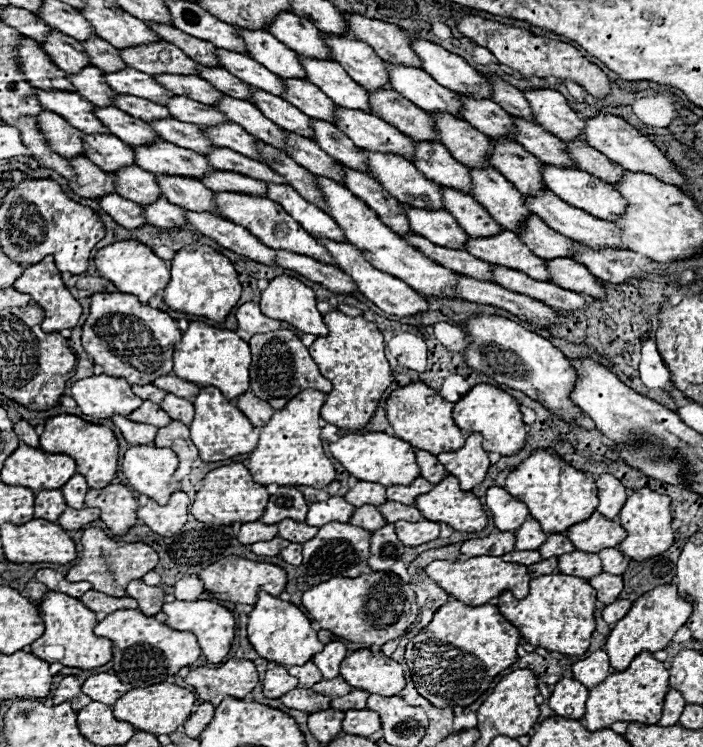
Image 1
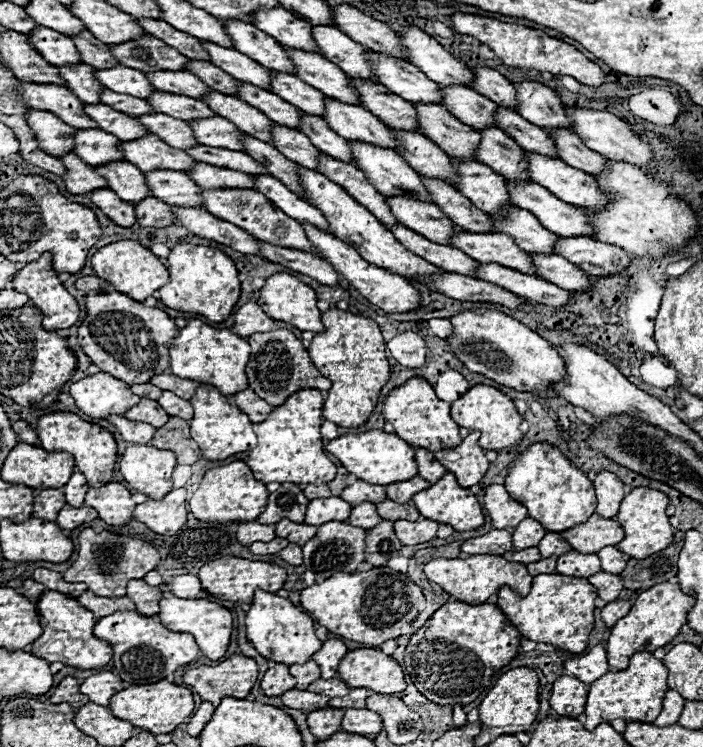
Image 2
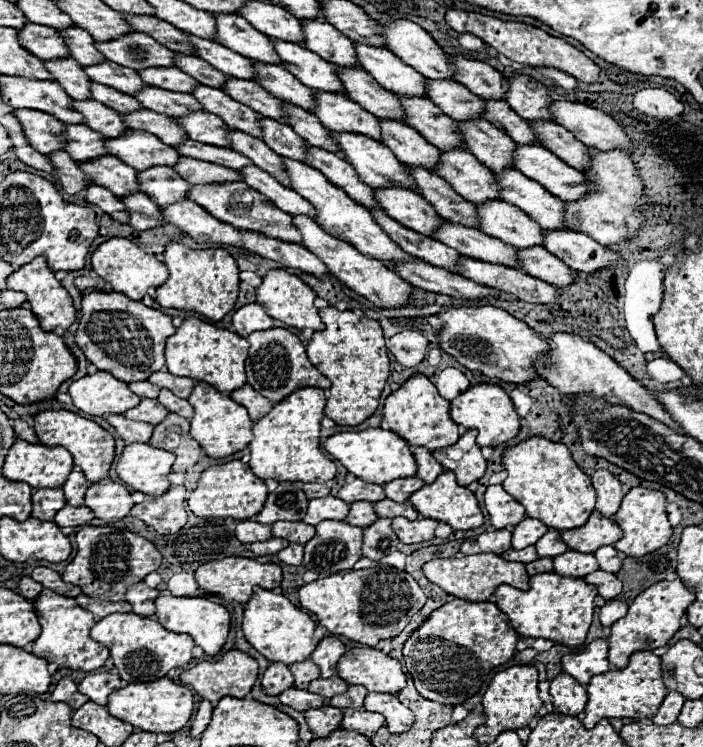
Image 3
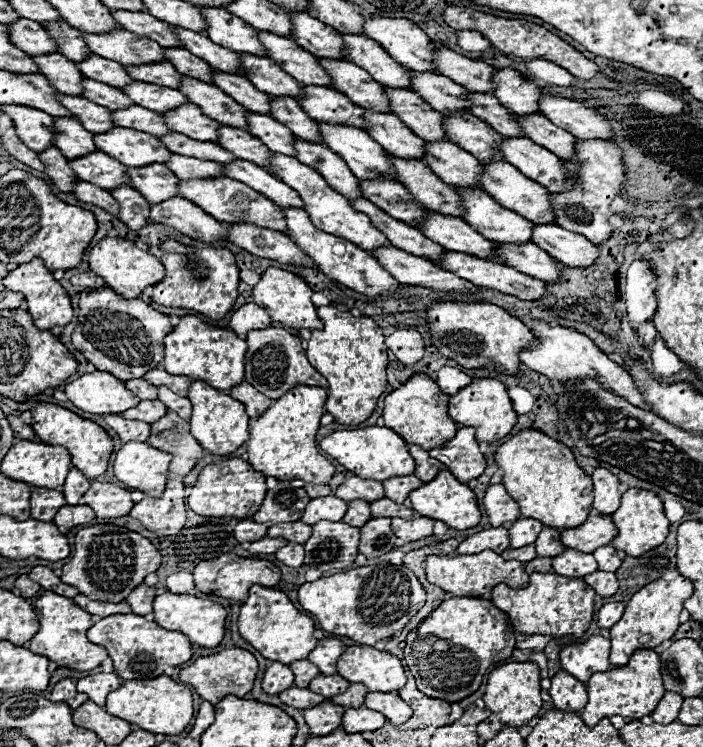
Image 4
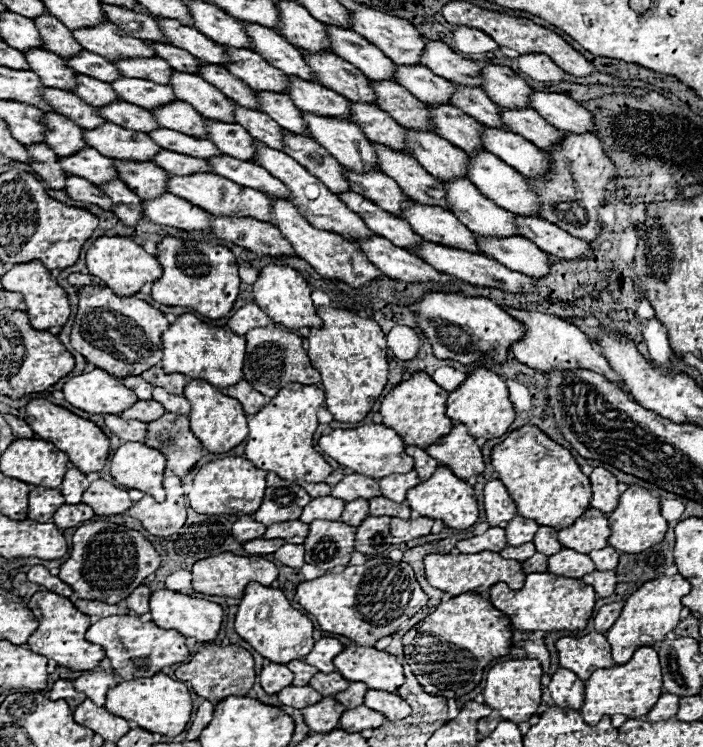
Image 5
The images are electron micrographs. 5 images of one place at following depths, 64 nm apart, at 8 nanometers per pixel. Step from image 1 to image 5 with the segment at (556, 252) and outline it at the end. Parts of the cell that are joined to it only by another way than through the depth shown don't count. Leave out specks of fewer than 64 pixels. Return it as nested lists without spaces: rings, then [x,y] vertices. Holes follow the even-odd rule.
[[[456,178],[444,182],[450,210],[480,236],[520,236],[514,214],[488,200],[470,180]]]

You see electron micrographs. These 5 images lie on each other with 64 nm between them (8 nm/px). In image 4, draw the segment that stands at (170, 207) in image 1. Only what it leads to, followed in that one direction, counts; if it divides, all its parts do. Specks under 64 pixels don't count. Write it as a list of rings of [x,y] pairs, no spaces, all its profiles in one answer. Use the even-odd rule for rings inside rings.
[[[120,186],[120,188],[112,190],[112,196],[120,204],[120,220],[124,224],[128,224],[130,230],[140,230],[140,228],[152,224],[150,204],[138,190],[134,190],[130,186]]]

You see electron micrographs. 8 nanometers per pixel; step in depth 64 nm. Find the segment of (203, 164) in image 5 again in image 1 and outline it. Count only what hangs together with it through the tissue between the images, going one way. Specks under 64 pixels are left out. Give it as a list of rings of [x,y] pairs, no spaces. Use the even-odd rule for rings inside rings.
[[[214,170],[202,178],[202,182],[214,192],[246,192],[250,196],[266,196],[266,184],[238,172]]]

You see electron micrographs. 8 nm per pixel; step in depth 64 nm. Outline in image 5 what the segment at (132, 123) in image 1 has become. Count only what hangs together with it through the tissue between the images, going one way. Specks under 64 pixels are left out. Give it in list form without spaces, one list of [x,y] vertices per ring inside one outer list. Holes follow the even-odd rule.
[[[44,88],[42,96],[58,114],[70,118],[82,128],[96,128],[98,124],[106,122],[92,104],[86,104],[70,92],[58,92],[58,88]]]

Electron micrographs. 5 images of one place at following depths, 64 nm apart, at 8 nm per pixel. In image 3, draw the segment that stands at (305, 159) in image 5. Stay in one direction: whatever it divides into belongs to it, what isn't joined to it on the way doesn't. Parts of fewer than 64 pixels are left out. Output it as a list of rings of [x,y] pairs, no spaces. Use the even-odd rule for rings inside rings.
[[[310,146],[308,148],[308,164],[312,168],[320,170],[332,184],[342,188],[358,204],[362,204],[366,208],[380,210],[374,200],[374,190],[358,178],[358,174],[354,172],[354,168],[346,160],[342,160],[336,154],[326,152],[322,148]]]

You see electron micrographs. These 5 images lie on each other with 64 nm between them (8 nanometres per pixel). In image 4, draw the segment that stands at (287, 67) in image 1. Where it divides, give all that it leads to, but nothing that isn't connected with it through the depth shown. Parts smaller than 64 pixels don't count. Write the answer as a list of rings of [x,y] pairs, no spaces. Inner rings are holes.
[[[200,8],[208,22],[208,38],[234,52],[250,52],[252,56],[268,56],[266,48],[258,42],[258,30],[230,16],[224,8]]]

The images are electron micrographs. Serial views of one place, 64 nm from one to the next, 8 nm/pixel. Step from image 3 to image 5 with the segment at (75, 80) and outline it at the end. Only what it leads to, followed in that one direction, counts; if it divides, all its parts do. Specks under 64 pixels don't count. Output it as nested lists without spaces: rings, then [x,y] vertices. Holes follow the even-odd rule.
[[[30,50],[26,52],[26,60],[30,68],[40,76],[44,86],[74,92],[76,72],[64,62],[62,56],[56,56],[48,50]]]

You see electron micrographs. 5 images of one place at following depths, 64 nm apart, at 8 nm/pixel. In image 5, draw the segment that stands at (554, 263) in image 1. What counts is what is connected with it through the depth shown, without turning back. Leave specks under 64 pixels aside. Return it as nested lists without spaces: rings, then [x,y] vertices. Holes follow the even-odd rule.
[[[478,236],[482,252],[514,272],[522,272],[530,278],[542,278],[548,274],[548,254],[522,236],[512,238],[484,238]]]

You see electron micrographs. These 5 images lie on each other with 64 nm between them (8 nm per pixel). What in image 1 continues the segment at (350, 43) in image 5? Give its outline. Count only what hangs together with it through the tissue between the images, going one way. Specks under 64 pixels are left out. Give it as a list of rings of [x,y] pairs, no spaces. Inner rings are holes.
[[[388,64],[390,70],[390,88],[406,96],[410,102],[426,112],[446,112],[454,118],[462,118],[460,96],[444,86],[440,86],[430,74],[408,68],[402,64]]]

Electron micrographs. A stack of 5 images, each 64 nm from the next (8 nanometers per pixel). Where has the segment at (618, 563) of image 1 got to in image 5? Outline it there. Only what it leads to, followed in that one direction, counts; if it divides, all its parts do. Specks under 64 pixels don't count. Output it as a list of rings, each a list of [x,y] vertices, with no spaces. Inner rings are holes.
[[[606,546],[606,548],[602,548],[602,550],[590,552],[590,558],[596,562],[596,570],[608,572],[608,570],[614,570],[614,568],[618,566],[620,554],[618,554],[612,546]]]

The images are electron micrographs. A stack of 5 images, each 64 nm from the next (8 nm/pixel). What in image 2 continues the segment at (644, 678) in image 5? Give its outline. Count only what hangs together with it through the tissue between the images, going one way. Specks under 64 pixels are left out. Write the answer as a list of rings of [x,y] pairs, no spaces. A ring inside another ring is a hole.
[[[638,652],[632,656],[630,666],[620,672],[608,672],[590,684],[588,702],[586,702],[586,730],[594,730],[604,722],[612,722],[616,718],[630,722],[654,722],[662,708],[664,694],[668,690],[666,684],[666,666],[662,660],[656,660],[652,652]]]

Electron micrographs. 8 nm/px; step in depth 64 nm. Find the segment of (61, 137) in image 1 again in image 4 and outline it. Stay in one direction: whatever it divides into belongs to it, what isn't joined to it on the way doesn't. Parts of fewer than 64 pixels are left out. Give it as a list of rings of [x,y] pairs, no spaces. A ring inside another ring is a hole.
[[[2,106],[2,110],[14,120],[18,136],[30,150],[44,152],[44,148],[54,146],[52,116],[46,116],[46,112],[38,112],[36,108],[26,108],[26,106]]]

